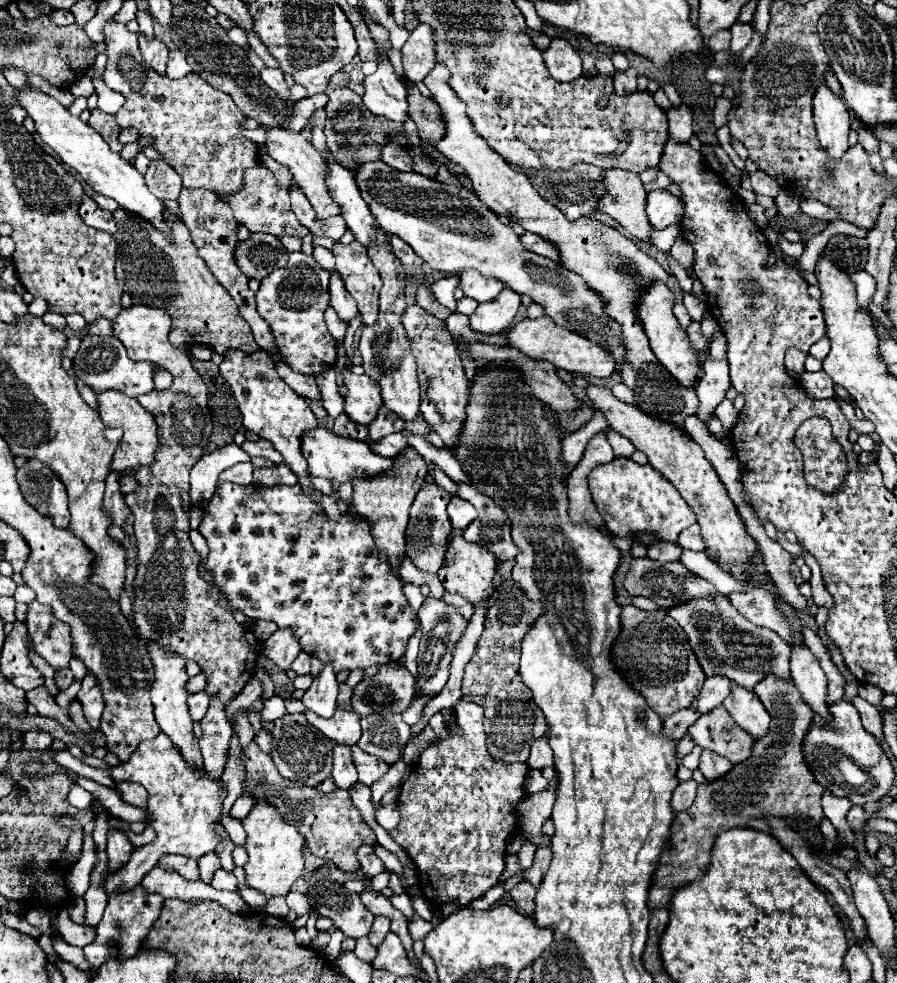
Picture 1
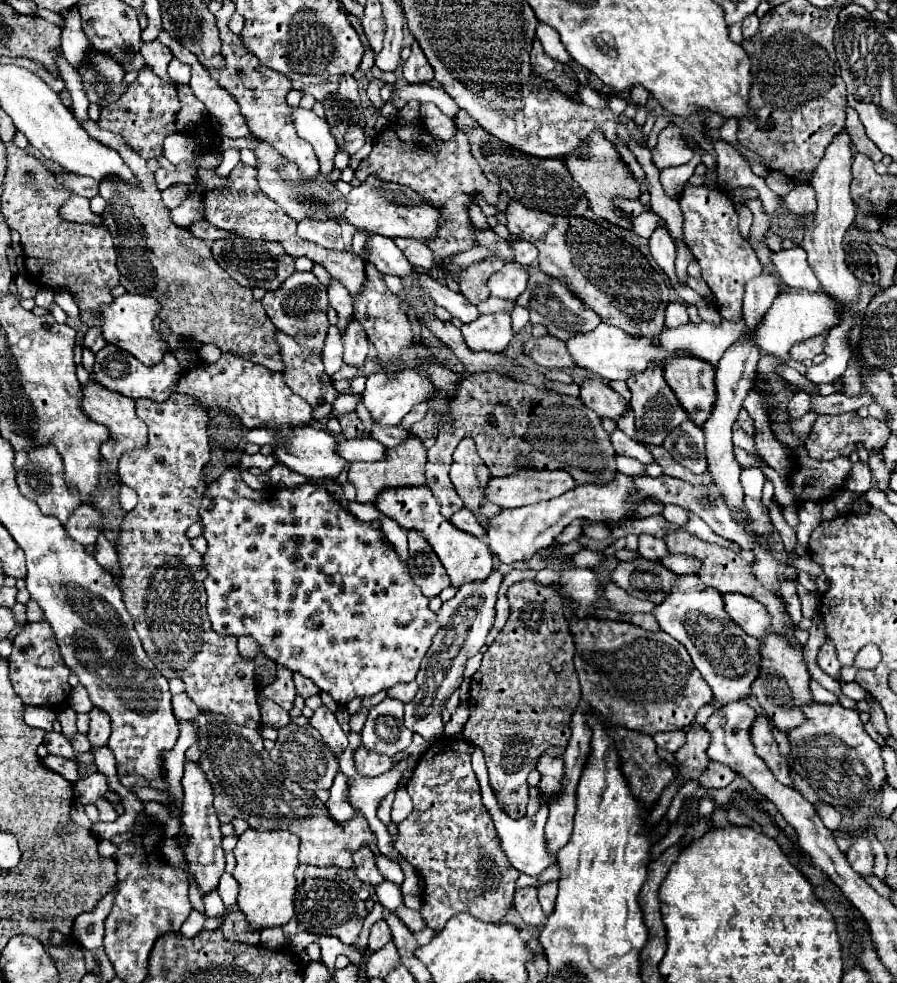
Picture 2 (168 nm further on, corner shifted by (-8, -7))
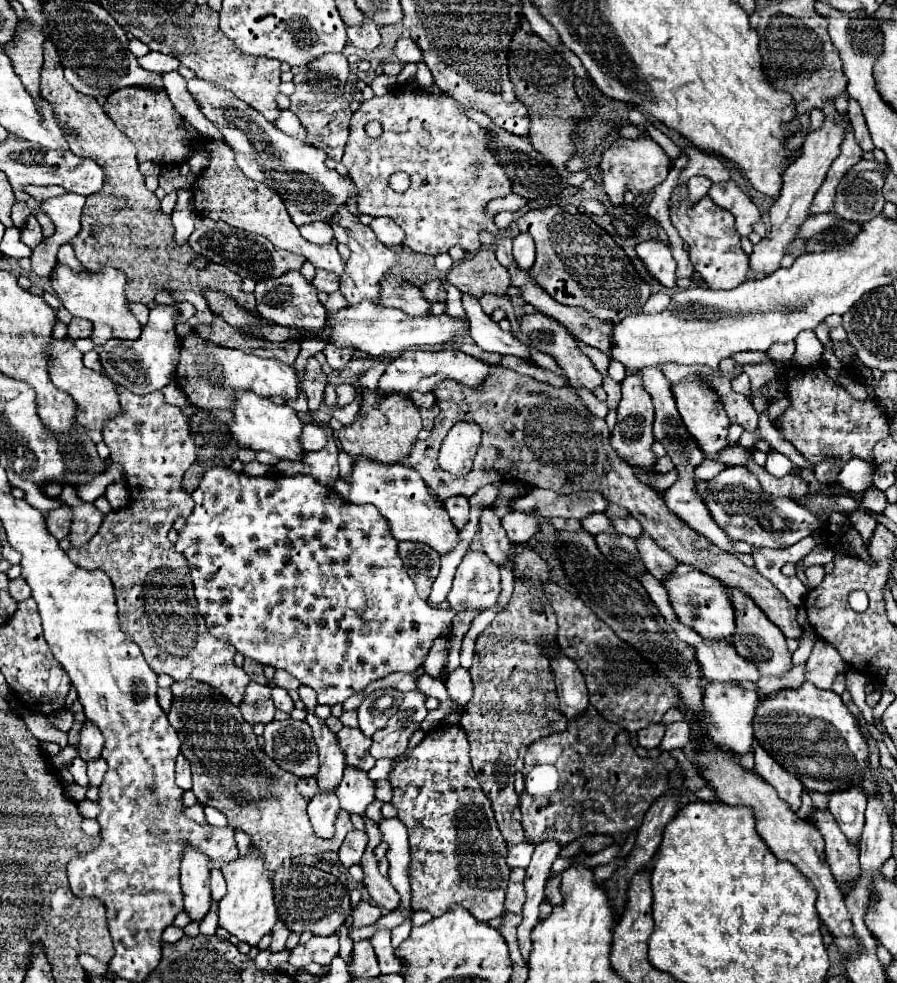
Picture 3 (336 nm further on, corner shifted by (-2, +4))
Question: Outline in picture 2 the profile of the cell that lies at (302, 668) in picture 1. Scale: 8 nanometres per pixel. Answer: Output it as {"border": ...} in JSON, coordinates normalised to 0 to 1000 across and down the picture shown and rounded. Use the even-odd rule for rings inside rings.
{"border":[[[328,686],[328,696],[330,696],[330,706],[337,710],[343,710],[357,704],[343,690],[334,690],[334,686]]]}

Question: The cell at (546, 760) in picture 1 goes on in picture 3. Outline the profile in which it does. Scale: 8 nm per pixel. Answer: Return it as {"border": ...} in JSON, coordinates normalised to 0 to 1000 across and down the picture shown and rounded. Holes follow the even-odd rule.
{"border":[[[660,717],[653,721],[656,740],[647,738],[644,731],[635,736],[635,742],[618,746],[595,754],[584,770],[584,807],[580,811],[582,841],[584,849],[591,849],[595,858],[604,854],[620,854],[624,860],[631,860],[644,851],[658,847],[678,847],[687,858],[696,858],[700,847],[713,841],[722,821],[729,817],[738,805],[742,805],[742,788],[751,782],[754,774],[745,764],[738,764],[736,770],[711,770],[702,758],[702,748],[698,754],[698,744],[687,736],[673,731]]]}

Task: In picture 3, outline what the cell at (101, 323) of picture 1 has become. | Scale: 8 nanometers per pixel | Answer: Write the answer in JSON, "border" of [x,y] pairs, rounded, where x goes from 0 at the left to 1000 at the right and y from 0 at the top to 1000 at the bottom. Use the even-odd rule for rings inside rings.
{"border":[[[80,325],[76,331],[76,343],[78,345],[89,345],[89,343],[98,343],[103,339],[103,329],[98,329],[96,325]]]}

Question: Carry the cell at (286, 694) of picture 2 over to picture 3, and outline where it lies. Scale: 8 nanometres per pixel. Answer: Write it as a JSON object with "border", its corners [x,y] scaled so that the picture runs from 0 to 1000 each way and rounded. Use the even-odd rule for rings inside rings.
{"border":[[[299,691],[299,699],[301,699],[301,703],[303,703],[303,713],[305,713],[308,721],[314,721],[314,723],[323,725],[323,723],[328,721],[328,713],[326,713],[323,707],[319,705],[319,701],[317,701],[317,699],[310,699],[303,691]]]}

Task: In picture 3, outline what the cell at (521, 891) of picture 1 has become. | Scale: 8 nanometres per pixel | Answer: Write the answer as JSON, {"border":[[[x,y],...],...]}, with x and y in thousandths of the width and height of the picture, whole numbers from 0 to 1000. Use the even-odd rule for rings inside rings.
{"border":[[[584,884],[571,886],[569,898],[566,898],[566,908],[564,908],[564,927],[569,929],[580,929],[582,921],[586,917],[586,906],[584,906]]]}

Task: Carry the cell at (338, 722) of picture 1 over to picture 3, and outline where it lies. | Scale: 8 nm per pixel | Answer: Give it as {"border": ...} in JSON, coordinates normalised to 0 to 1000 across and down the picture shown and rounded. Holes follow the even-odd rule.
{"border":[[[386,778],[384,790],[375,803],[379,821],[388,827],[406,829],[408,821],[417,815],[417,807],[419,807],[419,797],[410,792],[410,786],[406,782]]]}

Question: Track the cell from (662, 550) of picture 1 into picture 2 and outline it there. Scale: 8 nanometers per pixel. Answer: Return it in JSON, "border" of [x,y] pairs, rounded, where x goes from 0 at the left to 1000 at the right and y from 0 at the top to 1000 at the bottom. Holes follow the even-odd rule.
{"border":[[[713,543],[711,545],[711,562],[720,568],[720,570],[736,570],[745,564],[742,560],[742,553],[738,547],[731,547],[731,545],[725,545],[725,543]]]}

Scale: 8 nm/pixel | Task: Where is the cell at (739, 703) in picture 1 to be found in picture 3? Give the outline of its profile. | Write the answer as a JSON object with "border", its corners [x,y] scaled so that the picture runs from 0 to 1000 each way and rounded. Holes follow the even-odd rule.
{"border":[[[847,756],[843,760],[843,764],[841,764],[841,772],[843,772],[841,784],[854,797],[858,797],[865,803],[865,807],[867,807],[867,811],[872,815],[876,815],[885,825],[890,825],[892,809],[894,809],[894,797],[890,792],[885,792],[885,788],[881,788],[870,776],[865,776],[861,772],[861,768],[856,768],[856,764],[849,762]]]}

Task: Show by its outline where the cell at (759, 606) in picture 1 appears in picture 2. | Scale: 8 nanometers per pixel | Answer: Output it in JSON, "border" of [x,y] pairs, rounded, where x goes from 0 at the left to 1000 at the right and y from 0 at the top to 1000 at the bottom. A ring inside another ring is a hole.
{"border":[[[807,604],[807,621],[812,621],[812,627],[834,645],[841,649],[852,647],[858,637],[856,623],[847,612],[838,612],[838,608],[827,604]]]}

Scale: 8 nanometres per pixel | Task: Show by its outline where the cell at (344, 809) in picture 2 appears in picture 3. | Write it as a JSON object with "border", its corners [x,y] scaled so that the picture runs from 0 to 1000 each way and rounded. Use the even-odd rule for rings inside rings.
{"border":[[[355,805],[343,817],[343,831],[355,851],[372,849],[372,835],[379,827],[375,805]]]}

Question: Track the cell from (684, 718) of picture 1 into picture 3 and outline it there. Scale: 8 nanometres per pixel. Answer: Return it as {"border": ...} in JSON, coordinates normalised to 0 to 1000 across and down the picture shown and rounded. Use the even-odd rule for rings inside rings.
{"border":[[[734,736],[734,738],[725,738],[720,742],[713,742],[711,744],[711,756],[720,762],[727,762],[727,760],[734,760],[736,754],[740,750],[740,738]]]}

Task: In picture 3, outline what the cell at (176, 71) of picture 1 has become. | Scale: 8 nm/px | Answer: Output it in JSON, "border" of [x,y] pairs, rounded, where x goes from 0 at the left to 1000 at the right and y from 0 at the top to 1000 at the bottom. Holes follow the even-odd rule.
{"border":[[[167,52],[163,58],[154,60],[156,66],[165,72],[174,72],[174,74],[183,74],[183,72],[196,72],[201,68],[201,62],[192,56],[183,56],[183,54],[172,54]]]}

